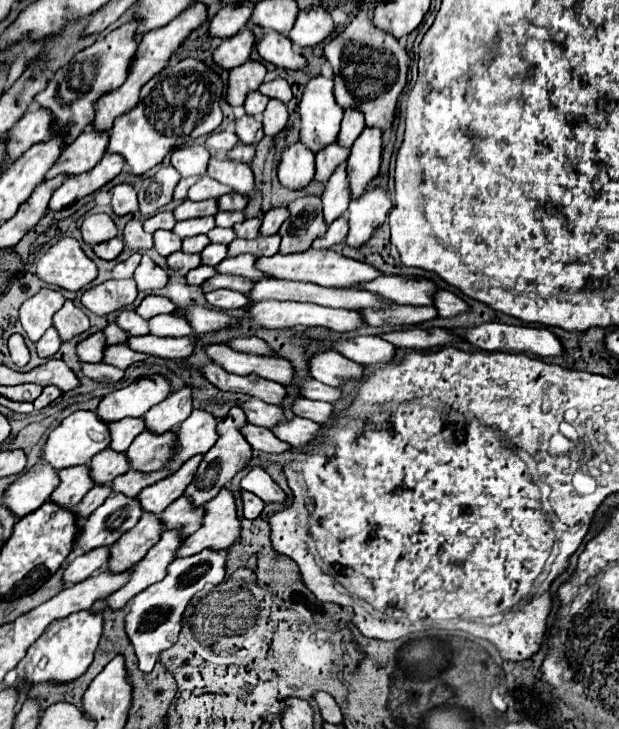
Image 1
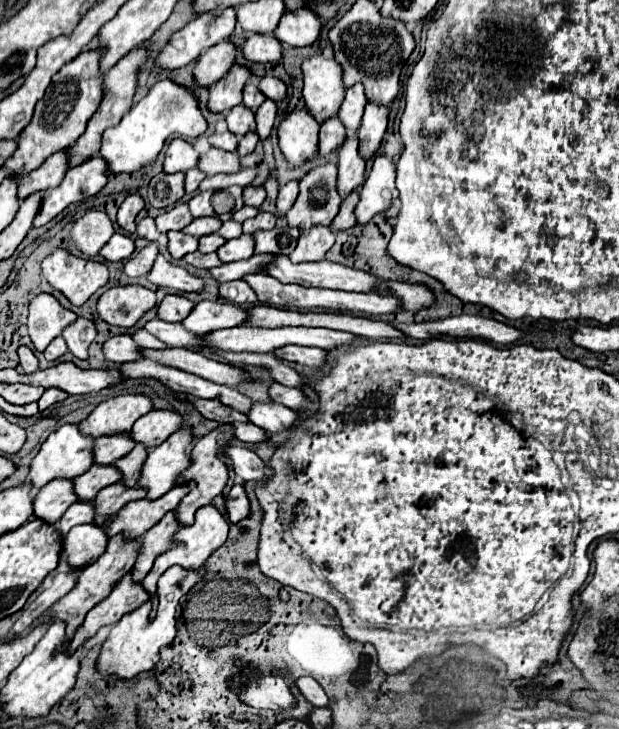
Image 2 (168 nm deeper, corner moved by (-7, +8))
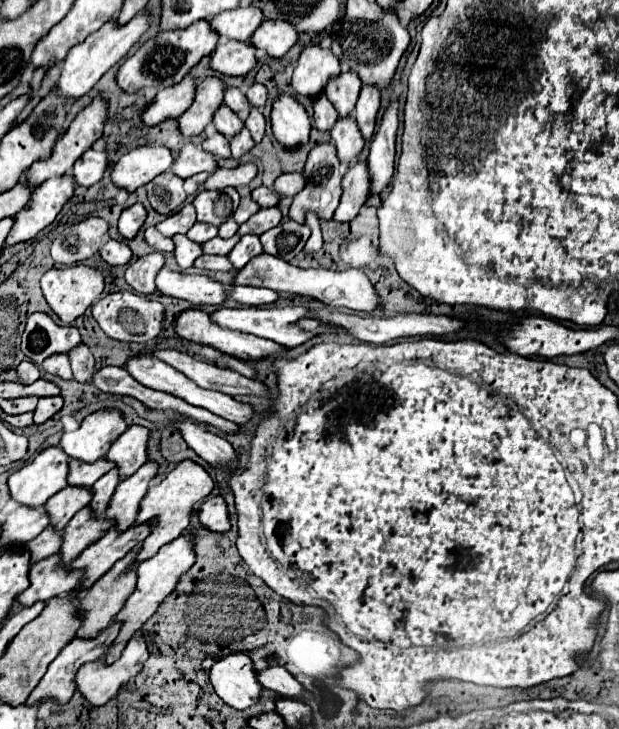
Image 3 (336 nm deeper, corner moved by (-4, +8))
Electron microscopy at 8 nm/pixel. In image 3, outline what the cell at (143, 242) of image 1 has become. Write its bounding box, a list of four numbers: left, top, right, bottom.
[146,227,174,253]

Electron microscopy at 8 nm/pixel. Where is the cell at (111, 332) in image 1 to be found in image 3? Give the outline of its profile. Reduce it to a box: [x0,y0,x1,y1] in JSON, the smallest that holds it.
[156,349,268,395]

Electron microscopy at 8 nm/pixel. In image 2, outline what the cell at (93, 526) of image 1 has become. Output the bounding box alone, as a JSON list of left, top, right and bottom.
[55,517,115,573]

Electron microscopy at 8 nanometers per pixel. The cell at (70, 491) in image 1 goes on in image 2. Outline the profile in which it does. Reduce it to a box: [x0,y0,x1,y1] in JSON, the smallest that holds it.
[35,479,77,523]

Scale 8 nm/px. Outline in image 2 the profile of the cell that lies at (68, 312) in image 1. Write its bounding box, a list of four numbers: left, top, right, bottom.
[63,317,97,359]

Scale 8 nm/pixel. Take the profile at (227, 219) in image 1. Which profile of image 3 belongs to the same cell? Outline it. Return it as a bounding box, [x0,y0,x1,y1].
[232,197,260,223]

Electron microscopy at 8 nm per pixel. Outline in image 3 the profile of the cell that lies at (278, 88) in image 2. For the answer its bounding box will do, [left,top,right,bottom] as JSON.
[246,83,268,109]

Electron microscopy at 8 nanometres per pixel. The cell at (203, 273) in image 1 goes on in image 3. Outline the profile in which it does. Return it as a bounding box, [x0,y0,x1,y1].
[236,253,376,311]

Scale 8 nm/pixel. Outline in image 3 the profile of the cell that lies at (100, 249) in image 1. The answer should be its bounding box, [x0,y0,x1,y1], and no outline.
[100,239,132,265]

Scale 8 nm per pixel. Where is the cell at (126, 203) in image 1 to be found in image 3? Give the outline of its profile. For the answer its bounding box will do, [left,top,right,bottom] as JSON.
[118,203,146,239]

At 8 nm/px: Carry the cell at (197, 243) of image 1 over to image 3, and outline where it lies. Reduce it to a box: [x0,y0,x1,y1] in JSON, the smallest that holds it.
[202,235,240,255]

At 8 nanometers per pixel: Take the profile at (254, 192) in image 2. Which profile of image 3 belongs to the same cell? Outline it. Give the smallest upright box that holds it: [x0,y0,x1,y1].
[252,187,280,207]

